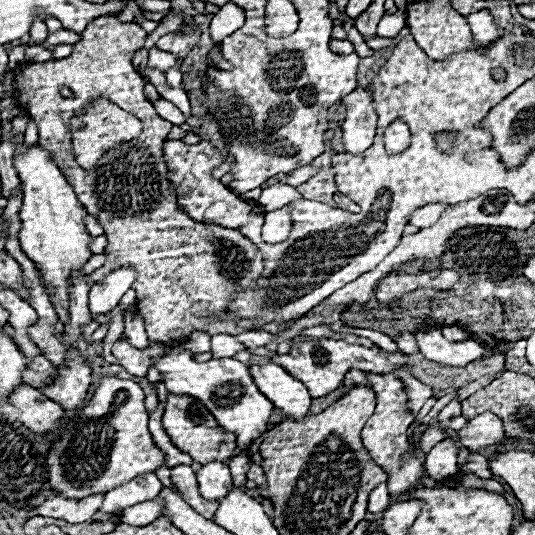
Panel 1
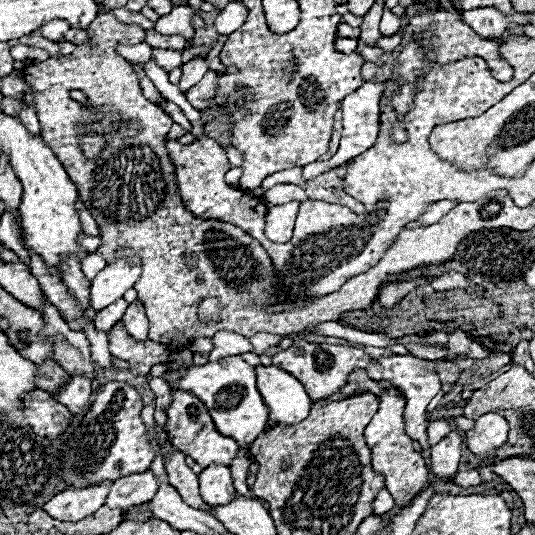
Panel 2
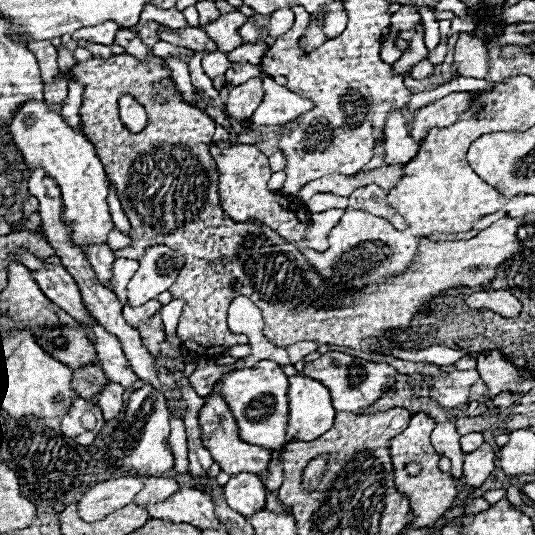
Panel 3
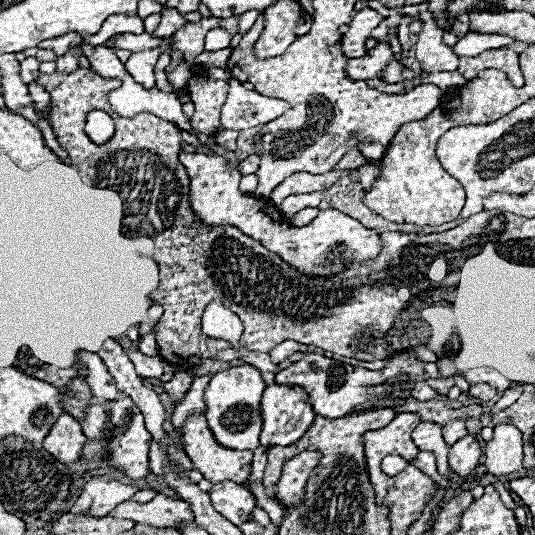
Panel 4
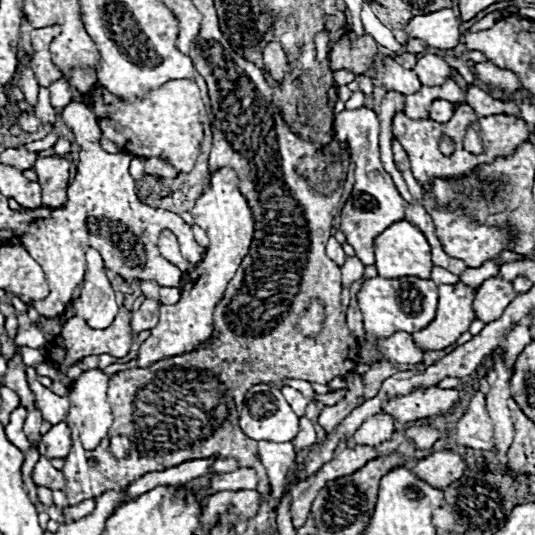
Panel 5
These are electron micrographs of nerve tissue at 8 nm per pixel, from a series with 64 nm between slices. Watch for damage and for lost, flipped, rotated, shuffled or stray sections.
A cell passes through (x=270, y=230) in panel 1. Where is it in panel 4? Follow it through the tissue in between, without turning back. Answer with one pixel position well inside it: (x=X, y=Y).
(x=302, y=218)

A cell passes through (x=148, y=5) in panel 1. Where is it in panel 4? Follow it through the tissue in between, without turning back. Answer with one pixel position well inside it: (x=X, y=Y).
(x=170, y=21)

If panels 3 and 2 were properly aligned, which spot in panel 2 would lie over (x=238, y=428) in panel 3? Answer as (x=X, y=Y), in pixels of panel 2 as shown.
(x=209, y=421)

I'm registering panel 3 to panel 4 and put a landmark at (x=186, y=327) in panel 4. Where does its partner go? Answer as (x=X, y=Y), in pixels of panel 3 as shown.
(x=212, y=320)

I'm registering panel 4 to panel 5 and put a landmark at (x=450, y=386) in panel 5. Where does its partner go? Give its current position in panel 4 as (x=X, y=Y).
(x=149, y=459)

